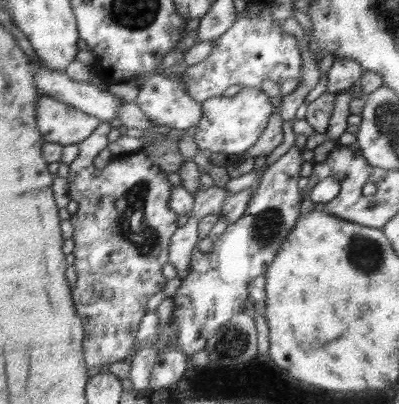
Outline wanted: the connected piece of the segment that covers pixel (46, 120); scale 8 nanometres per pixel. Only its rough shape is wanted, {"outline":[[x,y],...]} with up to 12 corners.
{"outline":[[41,96],[37,127],[48,143],[79,144],[100,120]]}

